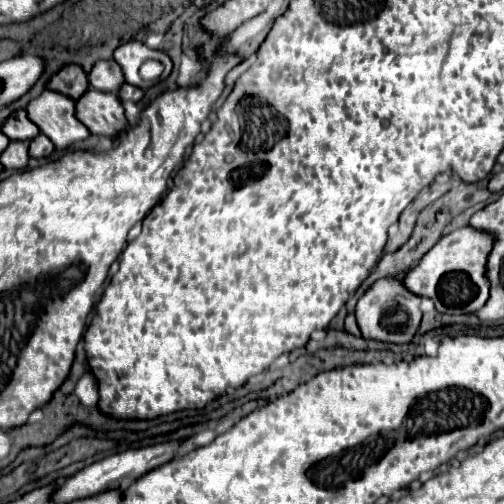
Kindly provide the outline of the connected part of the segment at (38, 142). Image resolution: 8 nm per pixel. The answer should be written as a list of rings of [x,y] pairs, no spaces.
[[[38,134],[32,142],[30,142],[30,156],[32,158],[42,158],[42,156],[48,156],[50,152],[54,150],[54,144],[48,140],[48,136],[44,134]]]

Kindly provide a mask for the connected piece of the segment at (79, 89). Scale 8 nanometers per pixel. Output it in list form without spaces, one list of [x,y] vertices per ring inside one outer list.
[[[68,64],[64,68],[60,68],[48,82],[46,82],[48,90],[60,92],[72,100],[78,100],[78,96],[84,94],[84,90],[88,88],[88,78],[84,74],[84,70],[76,64]]]

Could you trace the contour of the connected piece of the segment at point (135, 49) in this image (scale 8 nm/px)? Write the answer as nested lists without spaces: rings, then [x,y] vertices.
[[[130,40],[130,42],[122,44],[122,46],[118,46],[114,50],[114,60],[120,64],[126,82],[130,82],[132,86],[142,88],[142,90],[146,90],[146,88],[150,88],[154,84],[154,82],[148,82],[148,80],[140,78],[140,66],[146,60],[160,60],[164,64],[164,76],[172,70],[172,62],[164,52],[152,50],[152,48],[144,46],[138,40]]]

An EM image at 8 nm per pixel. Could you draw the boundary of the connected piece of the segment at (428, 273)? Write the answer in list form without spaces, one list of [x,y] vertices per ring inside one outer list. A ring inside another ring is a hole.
[[[466,226],[442,236],[434,248],[430,248],[422,260],[412,266],[402,282],[416,296],[424,296],[434,300],[436,310],[440,314],[476,314],[488,300],[488,278],[484,276],[486,256],[492,248],[492,236],[484,236],[484,232],[474,232],[474,228]]]

